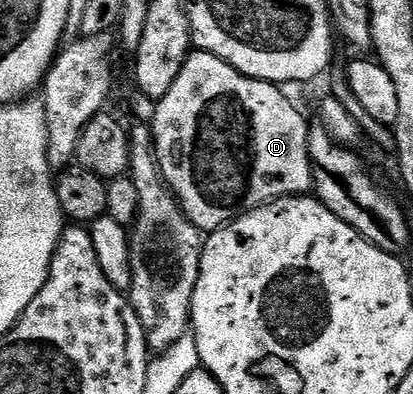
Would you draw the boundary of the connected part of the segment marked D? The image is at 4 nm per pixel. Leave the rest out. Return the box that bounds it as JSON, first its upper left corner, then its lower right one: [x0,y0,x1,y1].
[150,49,313,232]

